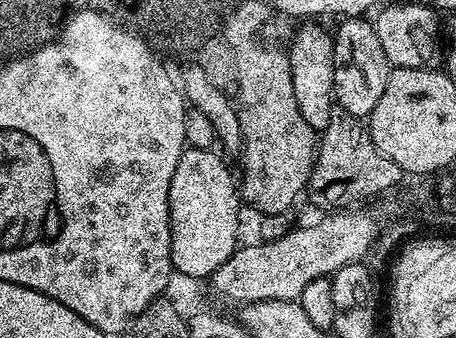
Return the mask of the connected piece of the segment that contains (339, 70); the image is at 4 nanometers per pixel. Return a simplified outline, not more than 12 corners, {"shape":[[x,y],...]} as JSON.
{"shape":[[370,19],[334,29],[335,104],[370,117],[392,64]]}

